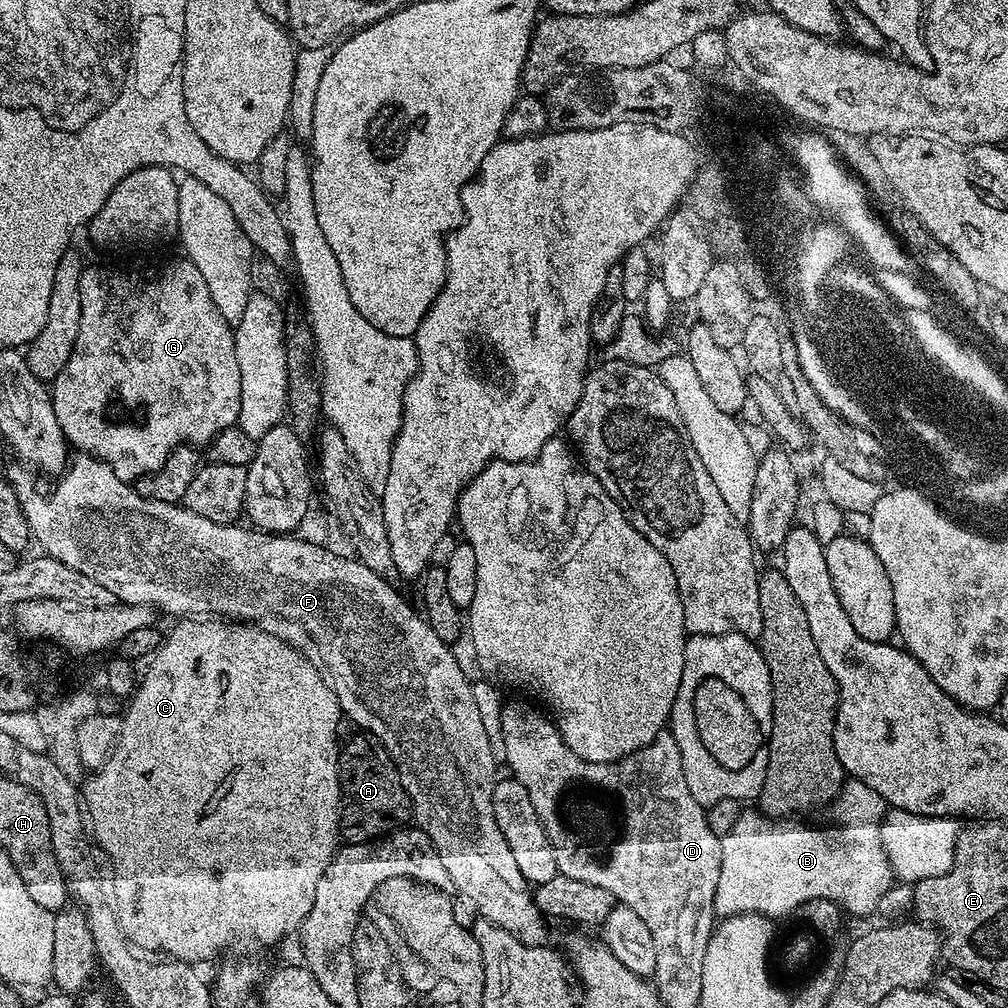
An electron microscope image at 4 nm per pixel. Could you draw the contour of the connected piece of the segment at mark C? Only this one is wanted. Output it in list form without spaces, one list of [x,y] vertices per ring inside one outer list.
[[[184,618],[184,619],[181,619],[181,620],[180,620],[180,621],[179,621],[179,623],[177,623],[177,624],[180,624],[180,625],[178,625],[178,626],[177,626],[177,628],[176,628],[176,629],[174,629],[174,630],[173,630],[173,632],[172,632],[172,633],[170,633],[170,634],[169,634],[169,636],[168,636],[168,633],[167,633],[167,635],[165,635],[165,636],[164,636],[164,637],[163,637],[163,640],[162,640],[162,643],[161,643],[161,645],[160,645],[160,647],[159,647],[159,648],[157,648],[157,649],[156,649],[156,651],[155,651],[155,652],[153,652],[153,653],[152,653],[152,655],[151,655],[151,657],[150,657],[150,659],[149,659],[149,660],[148,660],[148,661],[147,661],[147,664],[148,664],[148,663],[149,663],[149,664],[148,664],[148,669],[146,669],[146,670],[145,670],[145,672],[142,672],[142,675],[141,675],[141,676],[140,676],[140,677],[139,677],[139,680],[138,680],[138,683],[137,683],[137,686],[136,686],[136,691],[135,691],[135,692],[133,692],[133,693],[132,693],[132,695],[131,695],[131,697],[130,697],[130,699],[129,699],[129,700],[128,700],[128,701],[127,701],[127,704],[128,704],[128,703],[129,703],[129,704],[128,704],[128,709],[126,709],[126,710],[125,710],[125,712],[122,712],[122,719],[123,719],[123,721],[124,721],[124,725],[123,725],[123,726],[122,726],[122,730],[121,730],[121,731],[120,731],[120,737],[119,737],[119,738],[118,738],[118,742],[117,742],[117,743],[116,743],[116,749],[115,749],[115,750],[114,750],[114,751],[113,751],[113,752],[112,752],[112,755],[111,755],[111,756],[109,756],[109,757],[108,757],[108,760],[107,760],[107,761],[106,761],[106,762],[105,762],[105,763],[104,763],[104,764],[103,764],[103,766],[101,766],[101,768],[99,768],[99,769],[98,769],[98,771],[97,771],[97,772],[96,772],[96,773],[95,773],[95,774],[92,774],[92,775],[89,775],[89,776],[92,776],[92,777],[90,777],[90,778],[89,778],[89,780],[88,780],[88,781],[86,781],[86,782],[85,782],[85,784],[84,784],[84,786],[83,786],[83,784],[82,784],[82,805],[83,805],[83,811],[84,811],[84,812],[85,812],[85,813],[86,813],[86,820],[87,820],[87,823],[88,823],[88,824],[89,824],[89,825],[90,825],[90,832],[91,832],[91,835],[92,835],[92,836],[93,836],[93,837],[94,837],[94,839],[95,839],[95,841],[96,841],[96,843],[97,843],[97,844],[99,844],[99,846],[100,846],[100,849],[102,849],[102,851],[103,851],[103,852],[104,852],[104,855],[105,855],[105,857],[106,857],[106,860],[107,860],[107,863],[108,863],[108,864],[109,864],[109,865],[110,865],[110,892],[111,892],[111,897],[112,897],[112,903],[113,903],[113,905],[114,905],[114,907],[115,907],[115,910],[116,910],[116,916],[117,916],[117,918],[118,918],[118,919],[120,919],[120,929],[122,929],[122,930],[123,930],[123,931],[124,931],[124,936],[125,936],[125,938],[126,938],[126,939],[127,939],[127,940],[128,940],[128,942],[129,942],[129,944],[131,944],[131,945],[133,945],[133,946],[135,946],[135,947],[136,947],[136,948],[137,948],[137,949],[140,949],[140,948],[145,948],[145,950],[144,950],[144,949],[140,949],[140,950],[143,950],[143,951],[144,951],[144,952],[145,952],[145,953],[148,953],[148,954],[163,954],[163,955],[164,955],[164,956],[165,956],[165,957],[168,957],[168,958],[171,958],[171,959],[173,959],[173,960],[184,960],[184,961],[185,961],[185,962],[187,962],[187,963],[188,963],[188,964],[194,964],[194,965],[199,965],[199,964],[200,964],[200,963],[201,963],[201,961],[200,961],[200,960],[212,960],[212,959],[214,959],[214,958],[215,958],[215,956],[216,956],[216,955],[218,955],[218,954],[219,954],[219,952],[228,952],[228,951],[230,951],[230,950],[231,950],[231,948],[236,948],[236,947],[238,947],[238,946],[239,946],[239,944],[253,944],[253,946],[254,946],[254,947],[256,947],[256,948],[268,948],[268,947],[270,947],[270,946],[271,946],[271,944],[276,944],[276,943],[278,943],[278,942],[279,942],[279,940],[284,940],[284,939],[286,939],[286,938],[287,938],[287,936],[288,936],[288,935],[290,935],[290,934],[291,934],[291,932],[292,932],[292,935],[293,935],[293,933],[295,933],[295,932],[296,932],[296,931],[297,931],[297,929],[299,929],[299,926],[300,926],[300,923],[301,923],[301,922],[302,922],[302,921],[303,921],[303,920],[304,920],[304,919],[305,919],[305,918],[306,918],[306,914],[310,914],[310,906],[314,906],[314,890],[318,890],[318,882],[319,882],[319,881],[320,881],[320,879],[321,879],[321,878],[322,878],[322,874],[326,874],[326,866],[330,866],[330,862],[331,862],[331,861],[332,861],[332,857],[333,857],[333,856],[335,856],[335,855],[336,855],[336,853],[337,853],[337,851],[338,851],[338,843],[337,843],[337,844],[336,844],[336,840],[337,840],[337,841],[338,841],[338,833],[339,833],[339,831],[340,831],[340,779],[339,779],[339,778],[338,778],[338,762],[339,762],[339,761],[340,761],[340,748],[339,748],[339,747],[338,747],[338,740],[337,740],[337,744],[336,744],[336,727],[338,727],[338,726],[339,726],[339,724],[340,724],[340,720],[341,720],[341,721],[342,721],[342,713],[341,713],[341,711],[340,711],[340,703],[339,703],[339,702],[337,702],[337,701],[336,701],[336,699],[335,699],[335,698],[334,698],[334,694],[333,694],[333,693],[332,693],[332,691],[330,691],[330,690],[329,690],[329,689],[328,689],[328,684],[327,684],[327,682],[326,682],[326,681],[325,681],[325,680],[323,680],[323,679],[322,679],[322,677],[321,677],[321,676],[320,676],[320,672],[319,672],[319,670],[318,670],[318,669],[316,669],[316,665],[315,665],[315,664],[313,664],[313,663],[312,663],[312,661],[311,661],[311,659],[309,659],[309,657],[308,657],[308,656],[307,656],[307,655],[304,655],[304,654],[301,654],[301,653],[300,653],[300,652],[299,652],[299,651],[297,651],[297,649],[296,649],[296,648],[295,648],[295,647],[293,647],[293,645],[291,645],[291,644],[289,644],[289,643],[288,643],[288,641],[286,641],[286,640],[280,640],[280,639],[278,639],[278,638],[277,638],[277,636],[272,636],[272,635],[271,635],[271,634],[269,634],[269,632],[264,632],[264,631],[262,631],[262,630],[261,630],[261,628],[259,628],[259,627],[258,627],[258,626],[257,626],[257,625],[255,625],[255,624],[246,624],[246,623],[243,623],[243,622],[229,622],[229,621],[226,621],[226,620],[222,620],[222,619],[219,619],[219,618],[201,618],[201,619],[198,619],[198,620],[189,620],[189,619],[187,619],[187,618]]]

